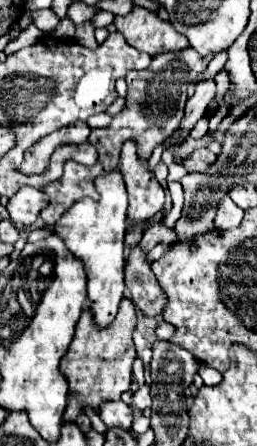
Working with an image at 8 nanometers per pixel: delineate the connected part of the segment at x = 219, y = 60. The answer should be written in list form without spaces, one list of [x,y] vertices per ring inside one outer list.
[[[227,49],[225,51],[221,51],[221,53],[217,53],[213,59],[211,59],[211,63],[209,63],[209,67],[207,67],[207,71],[199,77],[199,79],[205,79],[205,77],[215,77],[215,73],[225,65],[225,61],[227,61]]]

